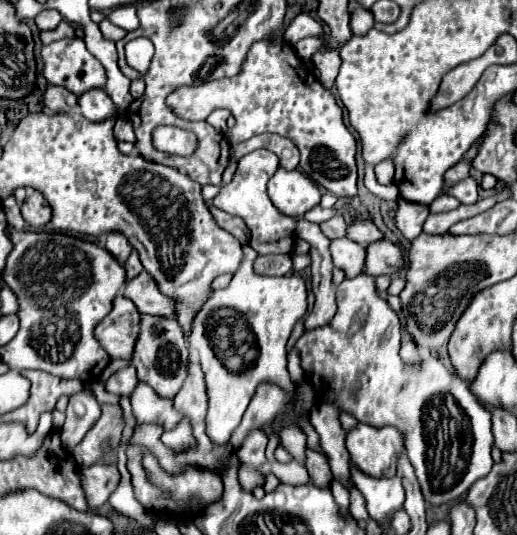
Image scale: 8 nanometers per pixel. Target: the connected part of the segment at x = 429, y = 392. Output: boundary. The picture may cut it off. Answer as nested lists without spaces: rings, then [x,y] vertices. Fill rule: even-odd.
[[[360,273],[352,279],[344,279],[336,287],[336,301],[338,301],[338,311],[334,319],[324,327],[306,331],[296,341],[296,347],[300,351],[300,365],[306,373],[308,383],[312,383],[312,387],[316,387],[320,395],[320,379],[322,379],[322,395],[326,393],[330,401],[328,389],[334,391],[332,403],[342,411],[354,415],[360,423],[368,423],[374,427],[382,427],[384,423],[394,425],[404,435],[406,455],[416,469],[416,477],[422,487],[424,499],[430,505],[446,505],[456,501],[468,491],[468,487],[474,481],[482,479],[492,469],[490,449],[494,437],[490,429],[490,413],[470,393],[468,381],[450,373],[440,363],[440,359],[428,355],[422,363],[416,365],[408,365],[402,361],[400,357],[402,325],[398,315],[386,303],[386,299],[380,297],[374,277]]]

